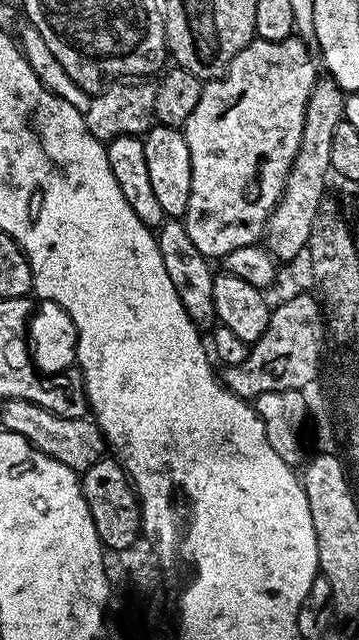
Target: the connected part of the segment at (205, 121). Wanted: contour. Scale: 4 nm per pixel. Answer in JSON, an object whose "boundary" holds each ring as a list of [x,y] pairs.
{"boundary":[[[296,35],[290,36],[284,41],[253,39],[228,65],[228,71],[222,79],[212,79],[205,84],[202,95],[198,99],[198,107],[194,107],[190,119],[186,119],[186,123],[182,127],[186,147],[190,147],[190,167],[192,168],[190,203],[188,204],[188,210],[184,213],[182,222],[186,234],[190,235],[191,242],[194,243],[201,255],[207,259],[214,259],[214,257],[223,259],[230,251],[238,251],[238,247],[250,247],[257,244],[268,228],[268,220],[274,211],[274,207],[280,202],[280,196],[284,194],[286,179],[290,175],[290,167],[294,163],[294,155],[298,155],[298,145],[302,143],[306,105],[318,80],[318,72],[316,73],[317,62],[314,60],[313,50],[311,48],[308,50],[303,44],[307,45]]]}

